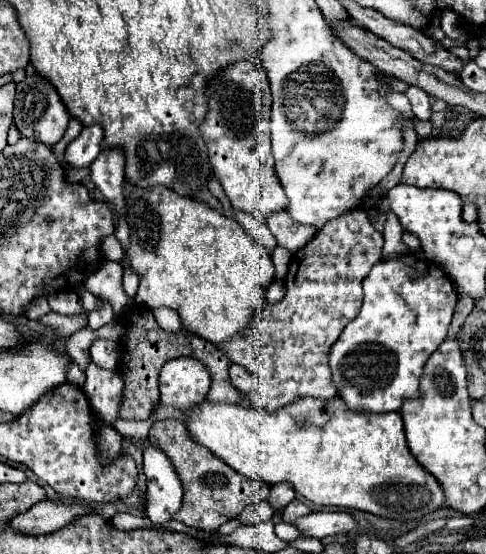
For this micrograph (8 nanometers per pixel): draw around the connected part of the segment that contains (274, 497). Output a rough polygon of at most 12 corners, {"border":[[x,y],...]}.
{"border":[[278,483],[270,489],[268,503],[282,511],[292,499],[292,485]]}

